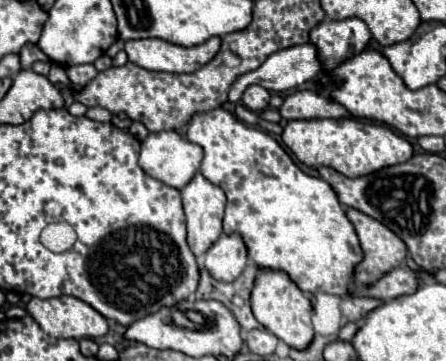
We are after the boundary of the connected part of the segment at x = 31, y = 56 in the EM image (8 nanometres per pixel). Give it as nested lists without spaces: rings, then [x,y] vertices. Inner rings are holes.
[[[24,45],[22,51],[20,51],[20,59],[22,59],[22,67],[24,69],[30,69],[30,65],[34,61],[48,61],[49,58],[38,49],[38,45]]]

